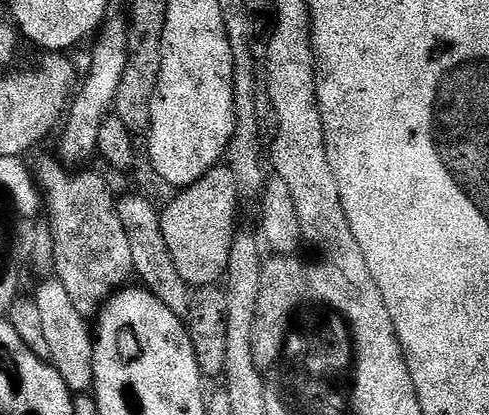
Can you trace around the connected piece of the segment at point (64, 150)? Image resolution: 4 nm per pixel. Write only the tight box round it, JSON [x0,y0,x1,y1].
[58,19,128,166]

